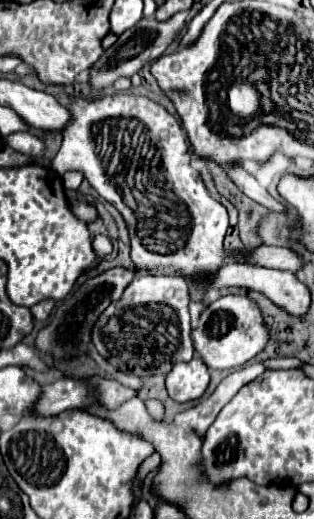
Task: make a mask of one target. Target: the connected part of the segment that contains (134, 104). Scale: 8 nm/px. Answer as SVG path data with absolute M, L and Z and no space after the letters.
M126 94L106 96L100 102L70 98L68 108L72 112L72 122L62 132L62 148L52 160L52 170L56 170L60 176L66 170L84 172L84 178L90 182L90 186L126 220L134 266L146 268L152 274L184 276L190 284L192 300L200 302L204 292L190 278L208 276L224 262L222 240L228 228L228 214L226 208L210 196L200 174L190 166L186 134L176 118L148 98Z

